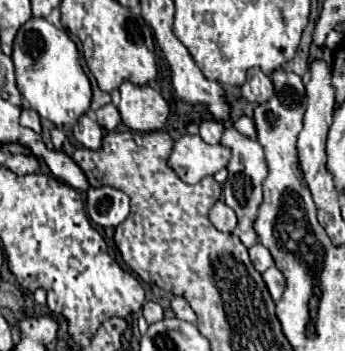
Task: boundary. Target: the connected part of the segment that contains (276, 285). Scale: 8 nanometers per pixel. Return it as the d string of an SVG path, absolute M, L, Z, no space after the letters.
M271 267L271 269L267 269L267 271L263 273L263 279L265 279L267 287L269 287L269 293L271 293L273 301L277 303L277 301L281 299L283 291L285 291L285 285L287 285L283 273L281 273L277 267Z

